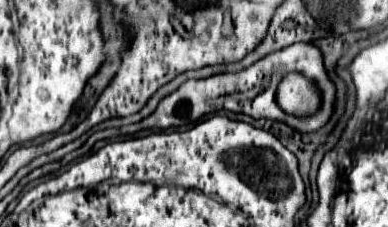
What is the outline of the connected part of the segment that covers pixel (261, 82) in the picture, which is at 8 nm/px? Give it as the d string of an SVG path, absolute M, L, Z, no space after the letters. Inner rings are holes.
M293 44L293 46L287 46L285 50L277 50L277 52L271 52L267 54L265 58L261 58L259 62L255 62L253 66L241 70L241 72L225 72L225 74L215 74L215 76L209 76L209 78L203 78L203 80L187 80L183 82L175 92L167 94L157 110L143 118L141 122L137 124L131 124L131 126L123 126L123 128L107 128L107 130L101 130L97 134L93 134L89 138L89 142L81 148L81 150L75 150L71 154L67 154L63 160L59 162L51 162L51 172L53 170L59 170L61 166L69 164L71 160L75 160L77 156L85 154L93 144L95 140L105 140L105 138L111 138L111 136L119 136L119 134L133 134L133 132L139 132L139 130L167 130L167 128L179 128L179 126L187 126L191 122L195 122L197 118L201 118L203 114L209 114L209 112L217 112L217 110L229 110L229 112L241 112L241 114L247 114L247 116L253 116L253 118L271 118L271 120L279 120L279 122L285 122L289 124L291 128L299 130L299 132L313 132L317 128L321 128L329 116L331 116L331 108L329 104L335 100L335 86L333 82L327 78L325 74L325 68L323 68L323 62L321 62L321 52L313 46L313 44ZM291 72L299 72L303 74L305 78L309 78L315 86L319 86L321 90L321 108L317 110L317 114L311 114L311 116L293 116L293 114L287 114L279 108L277 100L275 100L275 94L277 94L277 86L279 82L291 74Z

